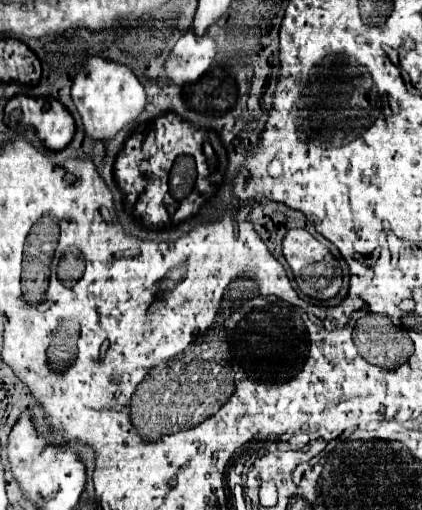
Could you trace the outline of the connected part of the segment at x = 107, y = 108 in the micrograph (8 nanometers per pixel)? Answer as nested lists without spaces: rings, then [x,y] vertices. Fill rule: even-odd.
[[[92,57],[74,79],[72,101],[82,117],[86,135],[94,141],[96,139],[110,141],[118,135],[118,131],[130,125],[130,121],[140,117],[146,105],[146,93],[140,81],[136,79],[136,75],[124,65],[116,65],[100,57]]]

